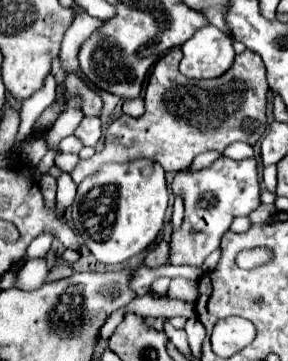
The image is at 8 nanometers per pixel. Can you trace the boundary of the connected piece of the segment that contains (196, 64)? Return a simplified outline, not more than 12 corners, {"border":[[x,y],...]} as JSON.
{"border":[[204,26],[184,42],[180,72],[218,78],[234,62],[232,38]]}

